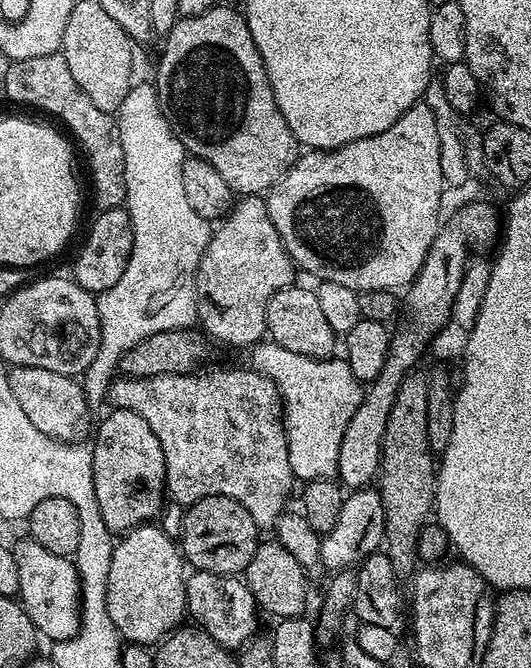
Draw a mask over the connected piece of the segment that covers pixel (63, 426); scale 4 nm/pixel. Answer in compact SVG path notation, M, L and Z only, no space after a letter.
M13 365L7 373L12 395L36 429L64 443L76 442L83 437L90 409L82 385L75 377L34 366Z

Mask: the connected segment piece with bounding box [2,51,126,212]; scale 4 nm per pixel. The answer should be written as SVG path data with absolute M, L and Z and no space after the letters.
M58 51L56 53L40 55L39 58L22 58L21 60L13 60L8 65L8 69L6 70L6 86L2 89L3 95L8 95L10 99L13 100L16 104L29 104L32 108L37 108L40 112L49 112L52 116L57 116L58 119L61 120L62 123L65 124L63 127L67 129L69 133L74 137L76 135L75 143L78 145L80 143L80 148L84 151L84 156L88 159L88 168L92 171L92 196L96 199L97 209L100 212L105 212L106 210L110 210L111 208L121 207L126 201L126 158L122 154L122 138L120 137L120 129L118 127L117 121L114 119L113 113L103 112L102 110L98 110L98 106L94 106L94 102L90 102L90 98L86 98L86 94L81 88L78 86L78 82L74 82L74 74L70 74L70 66L66 66L66 58L64 57L63 51Z

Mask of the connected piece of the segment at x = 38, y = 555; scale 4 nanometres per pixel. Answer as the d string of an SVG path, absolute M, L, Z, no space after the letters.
M23 538L17 544L11 545L14 562L18 562L18 600L29 614L29 622L36 627L41 637L49 636L49 641L68 640L80 628L80 579L76 573L76 565L67 556L50 554L46 546L37 540Z

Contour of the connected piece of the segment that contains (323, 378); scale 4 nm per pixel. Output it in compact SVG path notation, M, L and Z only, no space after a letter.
M271 340L257 343L251 352L251 367L280 387L293 477L302 482L333 479L342 435L352 417L361 411L362 382L354 376L348 361L340 356L317 358L297 354Z

